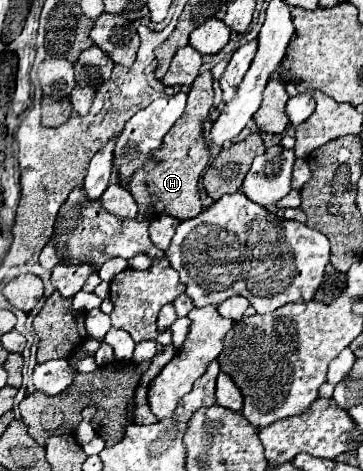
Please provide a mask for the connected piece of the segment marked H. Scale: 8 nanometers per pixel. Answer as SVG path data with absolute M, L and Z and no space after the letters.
M207 70L195 78L189 90L187 108L183 116L167 132L159 152L155 152L153 158L145 164L145 168L139 170L135 178L129 182L129 192L133 194L139 206L139 214L147 212L149 206L153 206L157 214L167 214L181 220L193 218L201 212L197 182L209 162L207 144L203 142L203 134L201 134L201 122L207 118L211 106L213 106L213 74L211 70Z

